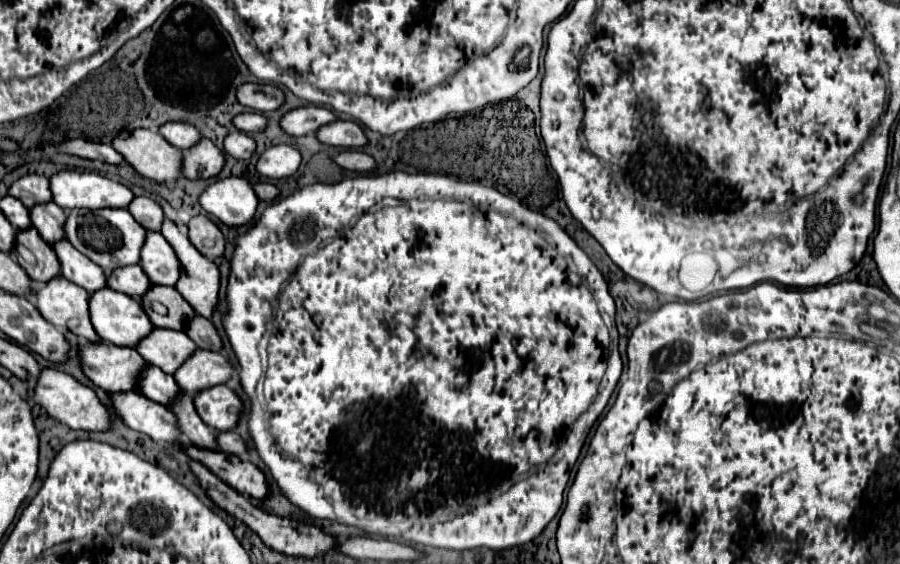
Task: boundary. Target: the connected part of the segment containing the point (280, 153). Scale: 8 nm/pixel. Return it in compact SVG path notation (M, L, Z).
M287 144L271 146L263 152L257 162L257 172L267 178L287 178L297 172L301 164L301 154Z

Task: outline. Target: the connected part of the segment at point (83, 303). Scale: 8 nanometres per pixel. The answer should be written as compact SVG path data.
M63 276L53 278L51 282L37 286L35 294L37 308L55 328L61 332L69 330L79 338L99 344L101 338L91 328L89 320L89 292L85 288L77 288L77 284L65 280Z

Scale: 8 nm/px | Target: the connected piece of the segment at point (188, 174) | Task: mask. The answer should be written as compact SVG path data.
M207 138L183 152L183 174L189 180L207 180L217 176L225 166L225 154Z

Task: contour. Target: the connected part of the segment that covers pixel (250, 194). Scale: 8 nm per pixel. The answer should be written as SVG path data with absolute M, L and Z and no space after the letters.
M223 178L211 184L199 198L201 206L227 226L243 226L253 220L259 198L245 178Z

